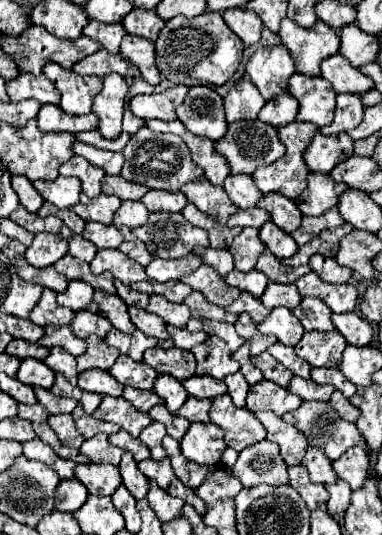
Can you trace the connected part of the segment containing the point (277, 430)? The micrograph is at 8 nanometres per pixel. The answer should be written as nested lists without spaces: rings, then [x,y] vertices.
[[[259,411],[255,417],[263,423],[267,429],[267,439],[277,443],[281,447],[281,457],[287,465],[299,465],[305,451],[307,451],[307,439],[301,431],[297,431],[293,425],[287,425],[281,417],[277,417],[271,411]]]

